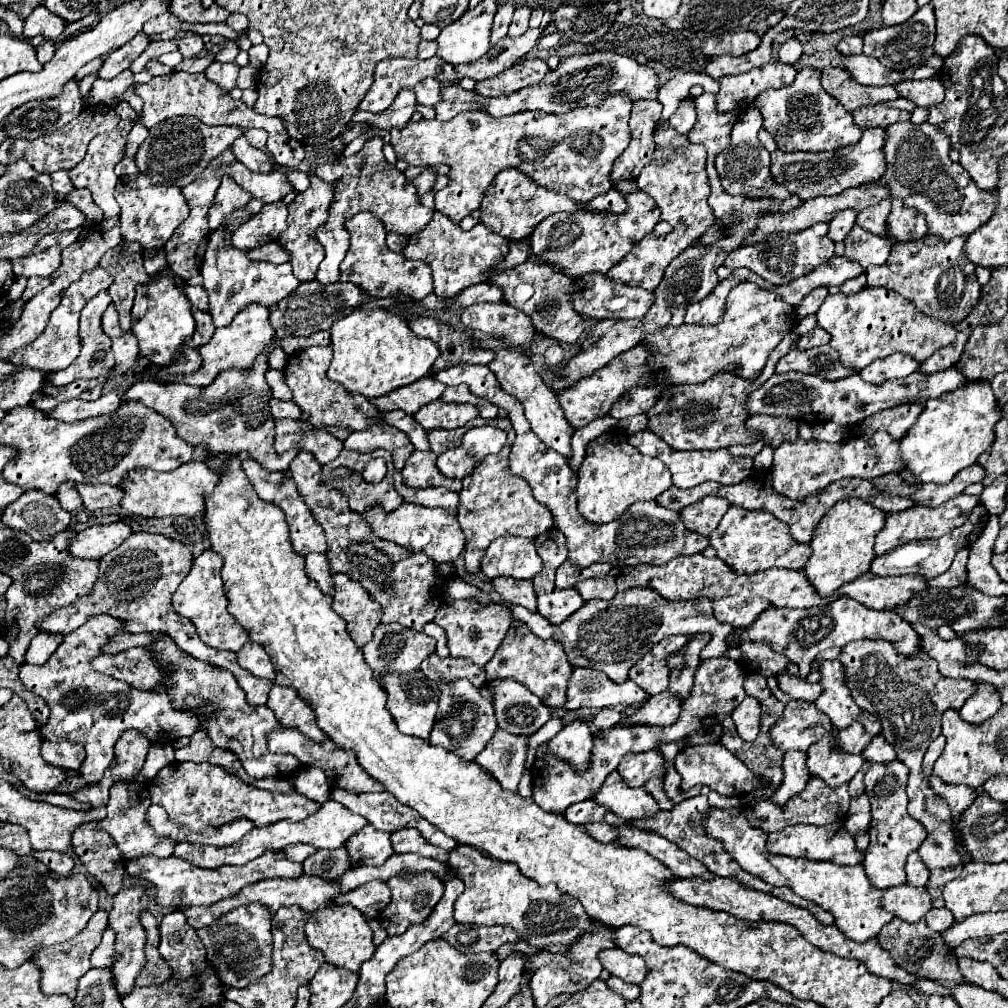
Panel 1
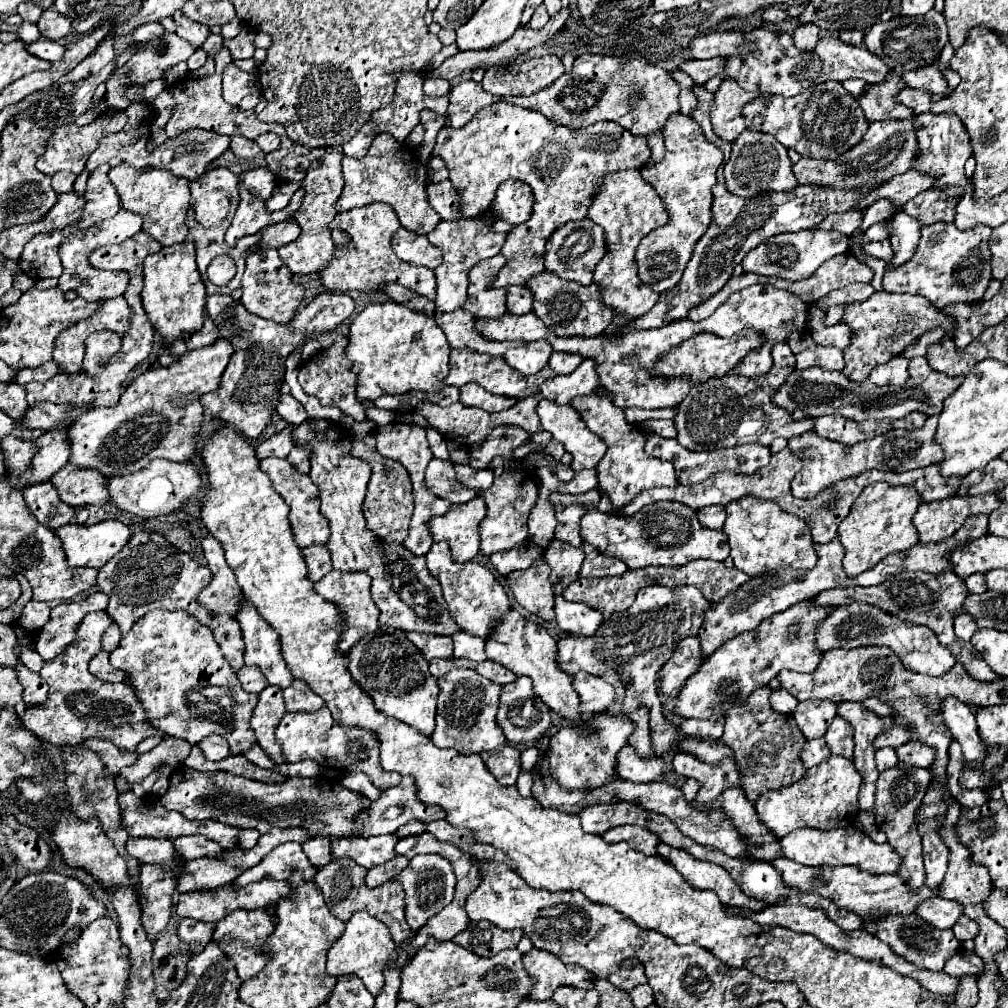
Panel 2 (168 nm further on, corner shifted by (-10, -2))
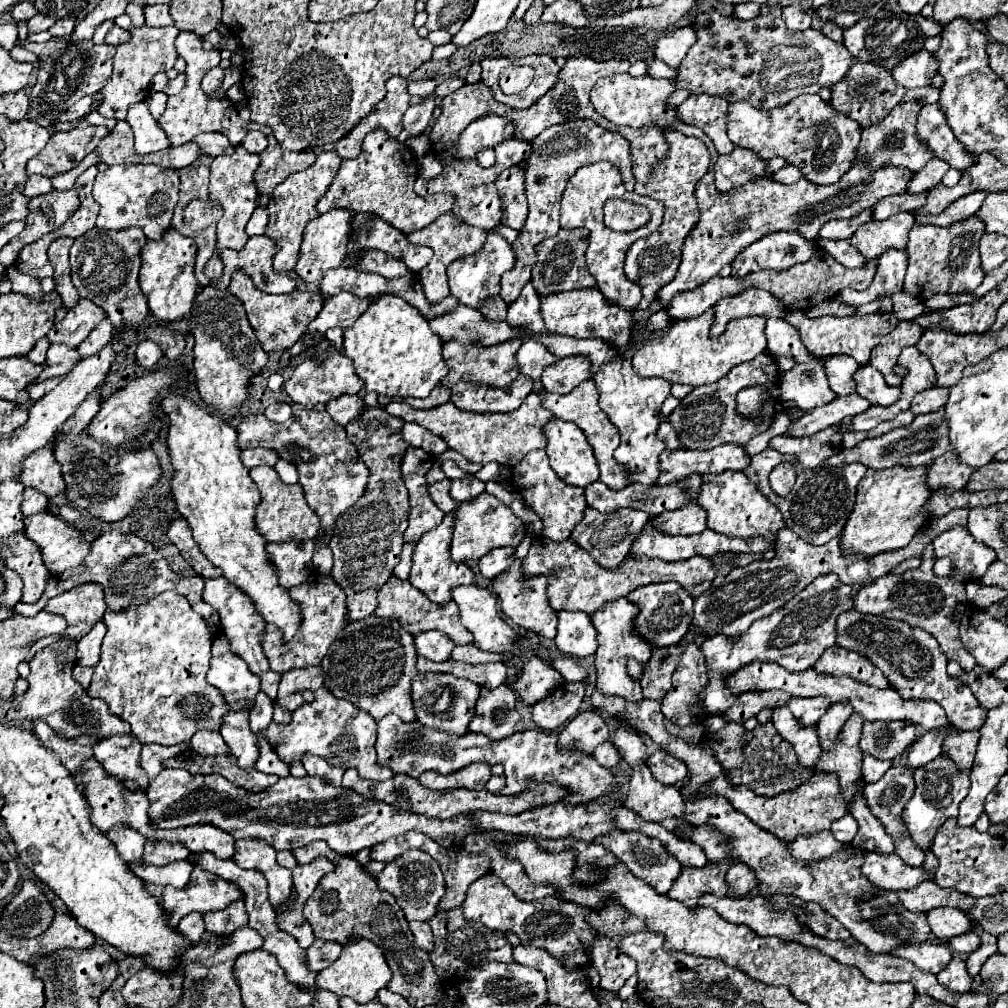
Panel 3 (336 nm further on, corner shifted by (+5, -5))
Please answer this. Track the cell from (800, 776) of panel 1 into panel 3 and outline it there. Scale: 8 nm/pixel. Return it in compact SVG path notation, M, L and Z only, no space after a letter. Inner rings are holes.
M788 706L784 708L776 708L772 712L772 722L776 726L776 730L780 732L780 736L784 740L788 740L798 756L798 764L802 768L816 768L818 760L820 760L820 744L816 740L816 728L808 726L802 728L796 718L792 716L792 712L788 710Z

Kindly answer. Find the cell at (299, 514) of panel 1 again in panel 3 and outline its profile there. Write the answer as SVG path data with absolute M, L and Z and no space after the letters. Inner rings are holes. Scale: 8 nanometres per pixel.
M256 466L250 470L252 480L260 488L262 502L256 510L258 532L266 536L268 542L290 542L290 540L310 540L320 528L320 520L308 508L300 484L284 484L272 466Z

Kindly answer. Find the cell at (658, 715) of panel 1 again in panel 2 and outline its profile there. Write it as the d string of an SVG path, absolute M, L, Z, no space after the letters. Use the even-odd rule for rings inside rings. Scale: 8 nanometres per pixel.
M807 599L785 609L783 613L767 617L759 629L725 641L711 657L707 657L703 667L687 679L677 699L677 715L687 719L707 719L715 713L725 713L729 705L723 705L723 701L719 701L719 693L715 693L715 689L719 689L719 681L735 681L739 685L739 701L735 701L735 705L745 705L747 697L755 689L765 687L783 669L813 673L821 661L821 653L815 649L815 629L827 613L831 613L831 609L815 609L815 605Z

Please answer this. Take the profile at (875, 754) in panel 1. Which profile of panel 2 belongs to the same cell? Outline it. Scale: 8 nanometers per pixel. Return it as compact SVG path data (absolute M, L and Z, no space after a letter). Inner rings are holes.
M909 741L905 745L901 745L897 749L897 757L901 763L905 765L913 765L913 767L931 767L931 761L935 761L935 753L931 747L923 745L921 741Z

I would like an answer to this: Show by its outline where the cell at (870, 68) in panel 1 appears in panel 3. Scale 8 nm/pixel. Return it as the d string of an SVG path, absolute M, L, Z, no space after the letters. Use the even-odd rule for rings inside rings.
M708 12L696 18L694 28L698 34L698 42L692 46L692 52L688 52L688 60L680 64L676 76L678 80L676 88L686 88L692 94L700 94L700 92L718 94L724 96L728 102L748 100L756 108L772 110L788 104L792 98L800 94L816 94L824 86L838 84L840 80L844 80L846 72L854 64L850 52L840 42L826 38L822 32L814 28L808 28L806 32L798 32L798 34L788 32L784 28L782 18L774 18L766 14L760 14L758 18L746 22L736 16L726 18L718 12Z

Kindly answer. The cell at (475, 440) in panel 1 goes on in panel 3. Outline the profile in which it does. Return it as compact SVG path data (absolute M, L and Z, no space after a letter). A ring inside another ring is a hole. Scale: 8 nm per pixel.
M466 476L466 478L460 478L460 480L452 480L452 488L450 488L450 494L452 498L460 504L464 500L472 500L476 498L480 492L484 492L484 482L474 478L474 476Z

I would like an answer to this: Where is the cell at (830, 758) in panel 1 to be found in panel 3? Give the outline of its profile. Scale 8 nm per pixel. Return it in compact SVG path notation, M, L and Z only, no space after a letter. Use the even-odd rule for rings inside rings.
M840 702L840 704L832 704L828 712L820 718L820 722L816 724L816 730L818 730L820 746L824 752L830 750L840 740L842 728L850 716L852 716L852 706Z

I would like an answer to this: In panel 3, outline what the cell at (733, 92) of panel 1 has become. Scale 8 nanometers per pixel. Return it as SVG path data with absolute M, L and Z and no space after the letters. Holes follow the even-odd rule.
M692 94L678 106L678 116L696 128L700 128L716 146L720 154L734 150L734 144L726 136L726 100L722 96Z

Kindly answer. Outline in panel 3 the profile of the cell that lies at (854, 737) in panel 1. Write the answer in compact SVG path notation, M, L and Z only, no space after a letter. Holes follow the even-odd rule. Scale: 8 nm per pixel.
M864 722L860 750L880 760L892 760L906 752L916 730L906 722Z

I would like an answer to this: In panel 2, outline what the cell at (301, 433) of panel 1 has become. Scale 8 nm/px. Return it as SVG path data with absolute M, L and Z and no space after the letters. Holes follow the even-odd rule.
M291 427L281 431L279 435L271 435L267 437L263 443L257 445L255 453L257 453L257 459L267 459L267 457L287 457L289 451L293 449L293 439L291 439Z

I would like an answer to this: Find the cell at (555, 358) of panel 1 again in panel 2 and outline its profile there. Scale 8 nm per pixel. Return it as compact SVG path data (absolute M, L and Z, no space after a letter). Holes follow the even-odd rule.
M553 353L551 361L549 361L549 367L557 375L569 375L581 365L583 359L585 359L583 355L575 355L575 353Z

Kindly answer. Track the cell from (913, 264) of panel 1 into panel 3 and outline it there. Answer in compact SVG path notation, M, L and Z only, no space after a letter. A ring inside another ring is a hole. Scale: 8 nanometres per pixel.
M974 216L946 228L930 224L914 224L908 238L908 270L904 278L904 292L914 296L918 302L926 302L930 296L940 292L966 294L974 292L984 278L980 268L978 242L984 234L984 224Z

